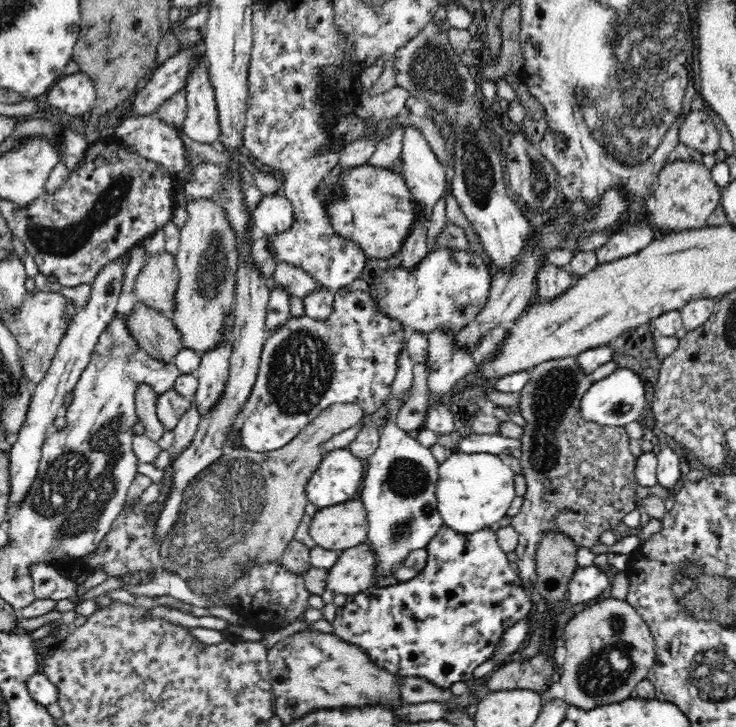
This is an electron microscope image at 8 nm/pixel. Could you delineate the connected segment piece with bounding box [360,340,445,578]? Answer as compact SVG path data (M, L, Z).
M406 340L398 354L398 370L384 408L387 411L381 426L378 448L368 457L368 468L362 481L360 498L368 514L368 538L378 557L375 578L391 576L392 566L400 565L412 550L426 549L430 540L441 530L444 522L436 507L438 466L432 451L422 446L413 434L397 425L397 412L406 402L413 385L415 362L409 355Z

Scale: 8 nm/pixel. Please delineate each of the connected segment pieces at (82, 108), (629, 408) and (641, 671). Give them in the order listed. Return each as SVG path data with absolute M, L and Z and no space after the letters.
M78 72L63 76L48 92L46 100L54 109L67 112L71 116L90 113L98 100L96 83L90 76Z
M618 368L609 376L593 381L592 386L584 393L579 402L580 414L590 422L596 422L604 426L624 427L630 422L643 422L644 411L649 406L650 389L644 378L628 368Z
M606 598L576 613L564 626L564 638L566 660L559 670L557 690L568 704L584 710L626 700L633 695L636 684L654 667L655 647L649 626L627 600Z

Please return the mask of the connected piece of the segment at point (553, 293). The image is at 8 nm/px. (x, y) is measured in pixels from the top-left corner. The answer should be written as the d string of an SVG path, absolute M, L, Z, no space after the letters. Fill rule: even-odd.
M545 262L535 276L535 283L537 284L536 299L549 301L564 294L575 284L575 278L568 266L556 266Z

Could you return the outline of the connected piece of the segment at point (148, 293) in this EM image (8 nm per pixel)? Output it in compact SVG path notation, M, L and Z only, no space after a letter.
M165 249L147 256L132 290L137 301L167 316L171 314L178 280L179 270L175 265L175 256Z

